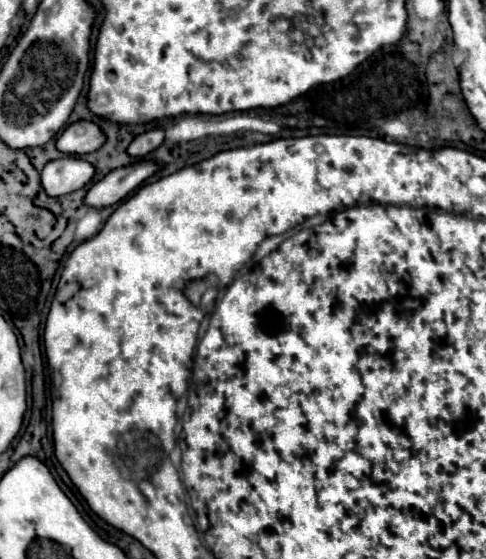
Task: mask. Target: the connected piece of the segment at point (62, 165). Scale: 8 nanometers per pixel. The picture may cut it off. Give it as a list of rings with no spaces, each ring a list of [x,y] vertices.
[[[62,157],[46,163],[42,169],[42,187],[50,197],[62,197],[82,189],[94,175],[94,167],[88,161]]]

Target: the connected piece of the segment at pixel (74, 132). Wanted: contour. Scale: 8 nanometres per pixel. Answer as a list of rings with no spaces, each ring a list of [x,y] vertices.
[[[78,121],[64,129],[56,139],[56,149],[66,155],[86,155],[104,145],[104,133],[92,121]]]

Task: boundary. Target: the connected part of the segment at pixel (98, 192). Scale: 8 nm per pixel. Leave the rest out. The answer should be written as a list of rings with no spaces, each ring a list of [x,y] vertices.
[[[134,161],[128,167],[114,169],[102,181],[94,183],[88,189],[84,203],[94,209],[110,207],[122,201],[128,193],[132,193],[140,183],[144,183],[156,171],[158,171],[158,165],[154,165],[152,161]]]

